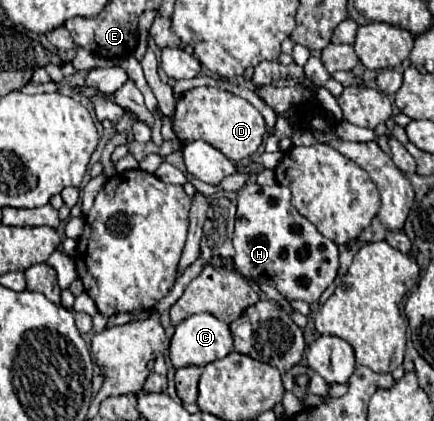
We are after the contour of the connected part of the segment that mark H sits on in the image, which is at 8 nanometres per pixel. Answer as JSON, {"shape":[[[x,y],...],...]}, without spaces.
{"shape":[[[246,184],[238,190],[238,212],[232,244],[236,248],[234,264],[242,276],[254,280],[268,278],[270,284],[290,300],[316,302],[334,282],[338,270],[338,246],[324,238],[312,222],[300,218],[290,204],[286,186]]]}

